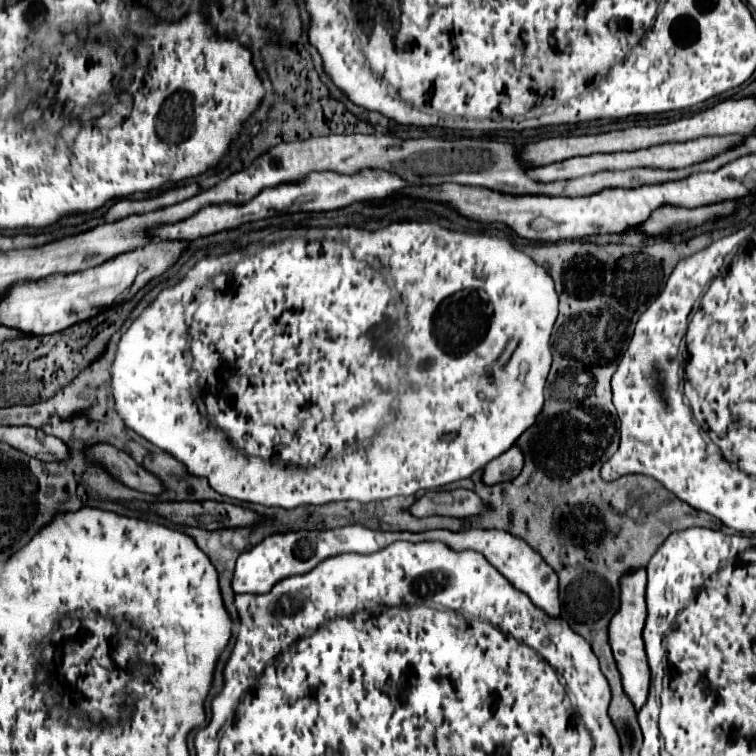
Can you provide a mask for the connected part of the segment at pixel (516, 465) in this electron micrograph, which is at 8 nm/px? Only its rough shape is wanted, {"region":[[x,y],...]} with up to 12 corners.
{"region":[[518,444],[484,468],[486,484],[508,482],[522,472]]}

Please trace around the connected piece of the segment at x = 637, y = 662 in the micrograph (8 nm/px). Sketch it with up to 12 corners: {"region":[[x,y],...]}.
{"region":[[646,570],[624,576],[610,646],[636,710],[648,698]]}

